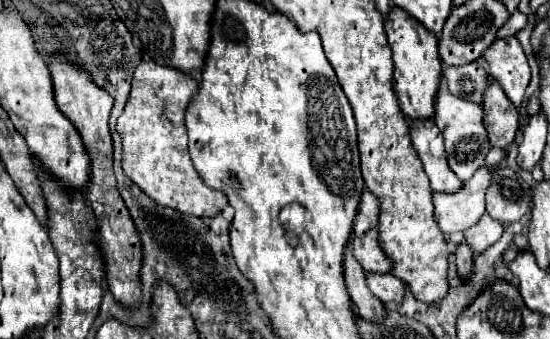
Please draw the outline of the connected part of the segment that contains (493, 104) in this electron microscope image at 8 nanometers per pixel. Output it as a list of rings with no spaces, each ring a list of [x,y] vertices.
[[[489,76],[489,84],[483,92],[483,124],[489,134],[489,142],[499,148],[507,148],[517,132],[519,114],[507,100],[503,88]]]

